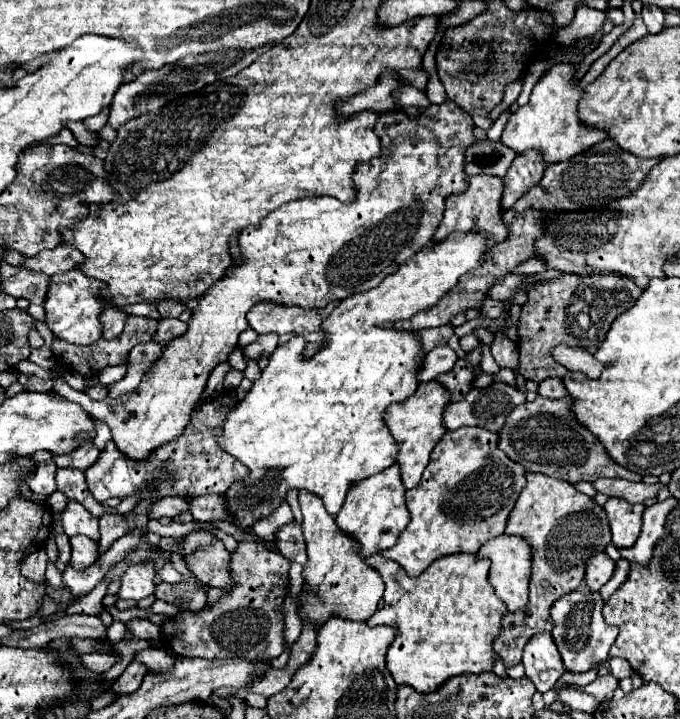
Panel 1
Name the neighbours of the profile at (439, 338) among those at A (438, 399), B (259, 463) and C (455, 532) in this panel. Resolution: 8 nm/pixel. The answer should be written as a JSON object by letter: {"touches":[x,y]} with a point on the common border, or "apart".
{"A":"apart","B":{"touches":[419,341]},"C":"apart"}

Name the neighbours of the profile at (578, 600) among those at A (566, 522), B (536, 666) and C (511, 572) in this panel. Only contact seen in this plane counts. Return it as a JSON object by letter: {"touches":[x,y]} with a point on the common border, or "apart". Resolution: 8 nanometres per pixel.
{"A":{"touches":[553,604]},"B":{"touches":[559,651]},"C":"apart"}

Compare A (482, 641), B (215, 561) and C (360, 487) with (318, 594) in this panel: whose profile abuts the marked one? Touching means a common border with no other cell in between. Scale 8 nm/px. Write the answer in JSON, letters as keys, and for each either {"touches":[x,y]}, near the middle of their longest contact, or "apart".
{"A":{"touches":[379,575]},"B":"apart","C":{"touches":[350,536]}}

